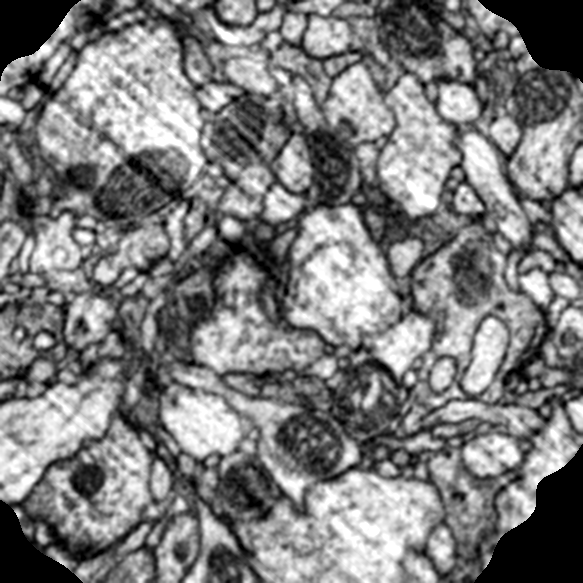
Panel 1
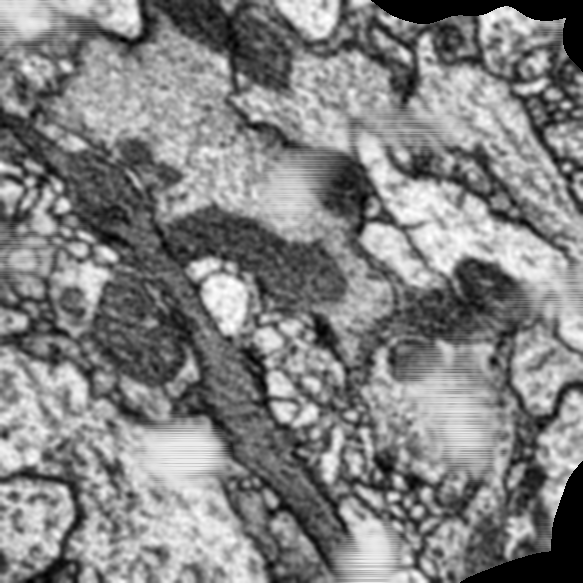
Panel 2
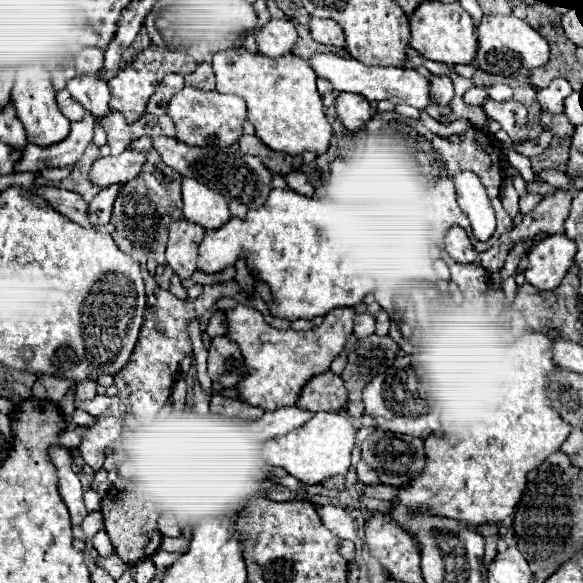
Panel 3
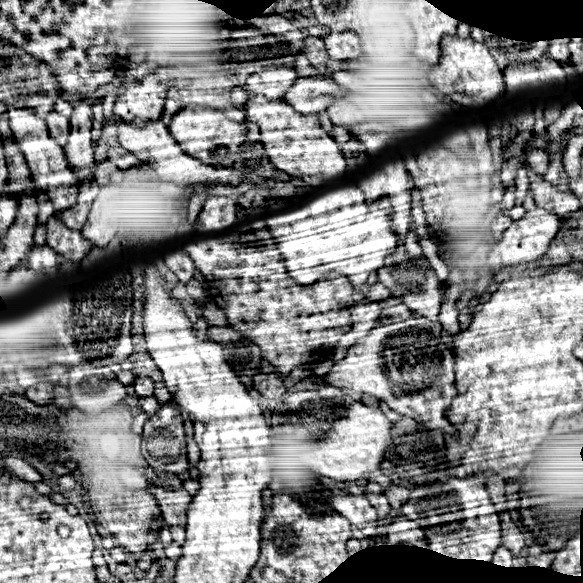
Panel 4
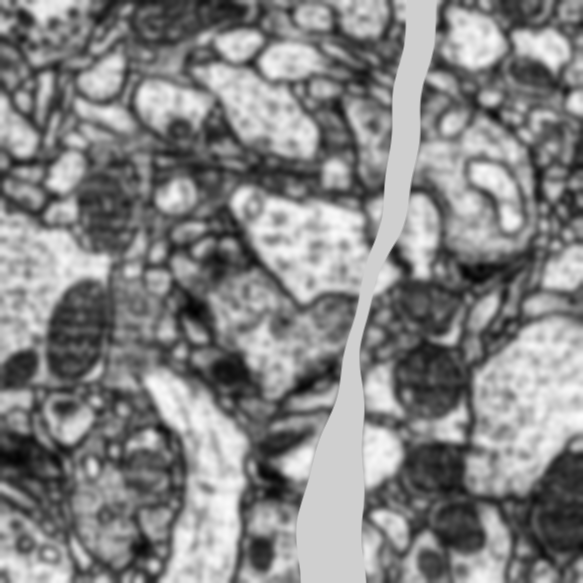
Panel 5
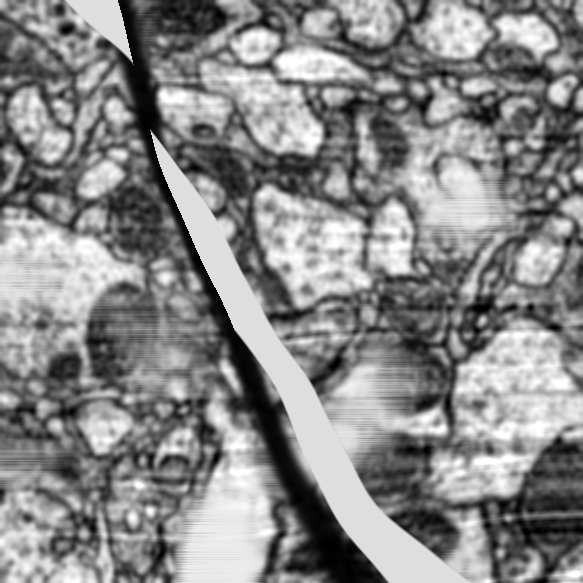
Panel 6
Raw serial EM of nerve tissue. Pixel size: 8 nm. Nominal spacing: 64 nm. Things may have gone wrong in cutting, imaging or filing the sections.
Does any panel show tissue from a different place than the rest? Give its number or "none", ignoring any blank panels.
2

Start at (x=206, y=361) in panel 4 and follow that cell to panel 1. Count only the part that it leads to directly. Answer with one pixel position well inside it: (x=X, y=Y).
(x=4, y=454)

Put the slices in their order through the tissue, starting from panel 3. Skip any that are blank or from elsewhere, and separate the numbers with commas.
3, 1, 6, 5, 4

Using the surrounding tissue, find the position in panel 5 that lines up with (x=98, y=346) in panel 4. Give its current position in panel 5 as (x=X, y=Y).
(x=75, y=370)

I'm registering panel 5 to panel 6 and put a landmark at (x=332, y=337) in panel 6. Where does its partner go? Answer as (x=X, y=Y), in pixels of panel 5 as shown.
(x=330, y=339)

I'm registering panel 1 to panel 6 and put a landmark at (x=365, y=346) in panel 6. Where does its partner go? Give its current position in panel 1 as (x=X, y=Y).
(x=302, y=386)

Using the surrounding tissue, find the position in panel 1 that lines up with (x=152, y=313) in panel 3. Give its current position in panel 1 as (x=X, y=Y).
(x=179, y=207)

